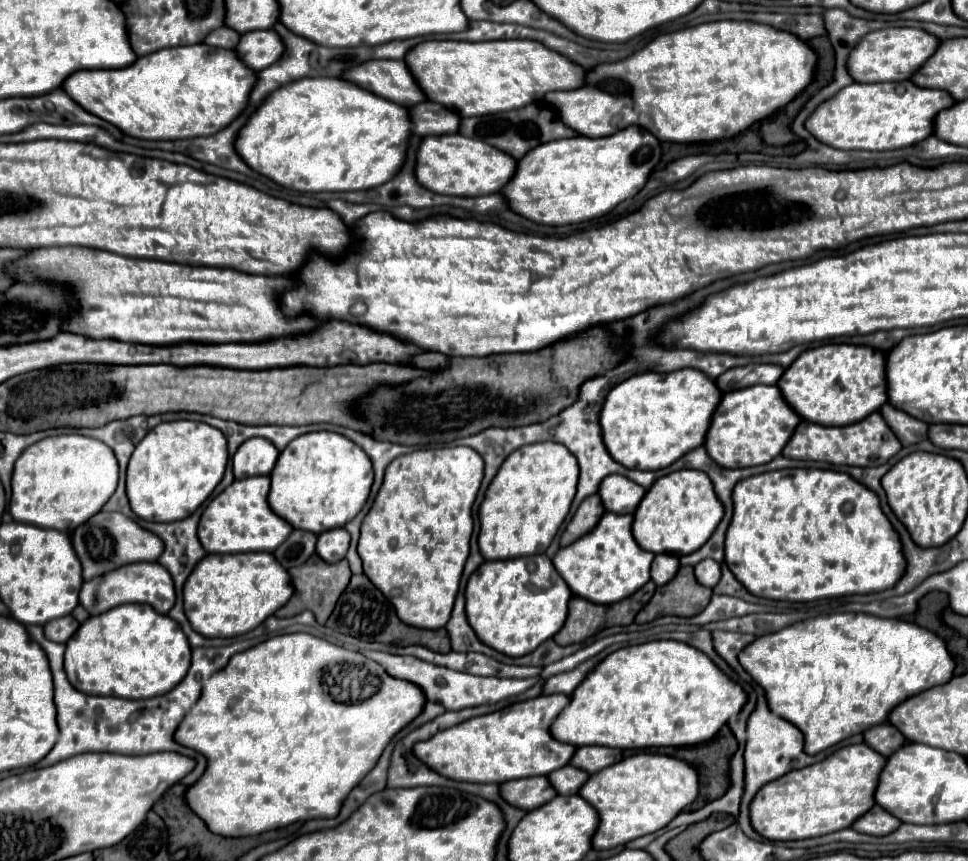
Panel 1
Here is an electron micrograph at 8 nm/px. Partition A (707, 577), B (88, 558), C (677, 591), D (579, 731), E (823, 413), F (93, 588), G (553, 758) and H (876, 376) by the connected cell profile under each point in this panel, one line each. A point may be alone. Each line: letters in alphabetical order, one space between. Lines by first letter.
A
B
C
D
E H
F
G

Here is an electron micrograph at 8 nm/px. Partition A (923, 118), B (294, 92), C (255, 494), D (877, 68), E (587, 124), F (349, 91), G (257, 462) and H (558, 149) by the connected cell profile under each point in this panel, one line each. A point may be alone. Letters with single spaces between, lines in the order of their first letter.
A
B F
C
D
E
G
H

